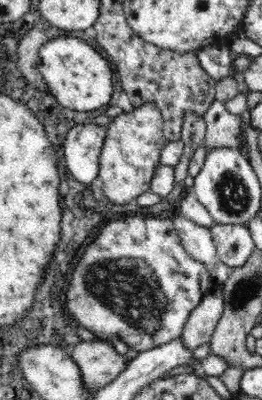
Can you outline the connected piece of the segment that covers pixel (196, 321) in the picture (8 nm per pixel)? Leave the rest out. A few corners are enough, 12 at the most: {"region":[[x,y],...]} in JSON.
{"region":[[222,287],[202,299],[182,333],[196,351],[210,339],[226,307]]}

